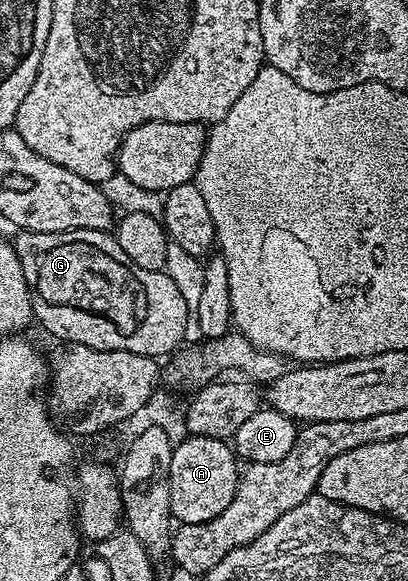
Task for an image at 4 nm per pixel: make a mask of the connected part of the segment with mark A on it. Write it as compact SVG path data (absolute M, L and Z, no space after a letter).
M187 436L184 439L174 447L169 467L171 517L179 524L205 524L229 508L229 500L237 492L241 466L234 449L222 438Z

